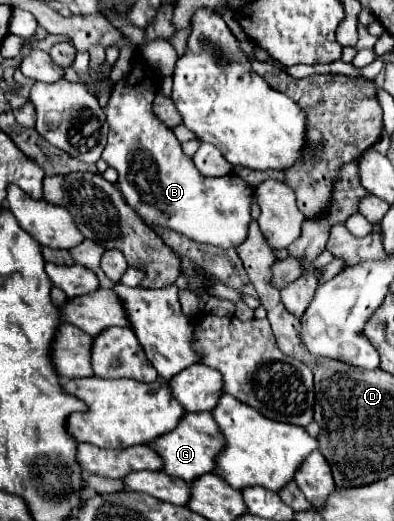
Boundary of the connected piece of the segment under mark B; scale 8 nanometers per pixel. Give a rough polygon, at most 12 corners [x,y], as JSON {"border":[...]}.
{"border":[[143,62],[113,84],[103,160],[147,224],[247,238],[253,188],[199,174],[153,114]]}

